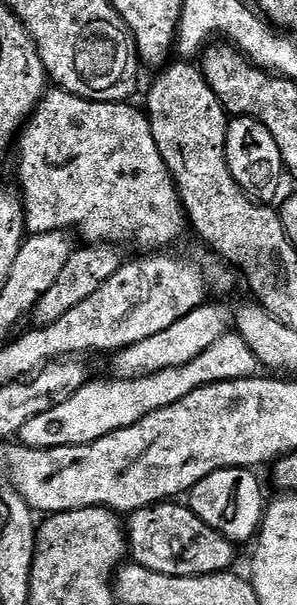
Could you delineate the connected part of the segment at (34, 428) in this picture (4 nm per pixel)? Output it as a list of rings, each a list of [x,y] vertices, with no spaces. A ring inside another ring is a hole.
[[[226,335],[215,342],[203,355],[191,363],[174,369],[150,373],[148,377],[128,379],[90,380],[71,399],[67,399],[54,410],[47,411],[25,424],[19,437],[22,444],[32,449],[54,449],[55,446],[86,445],[99,440],[103,435],[131,427],[147,415],[168,405],[179,403],[187,395],[199,391],[216,381],[238,381],[241,377],[252,377],[258,372],[259,364],[238,335]]]

